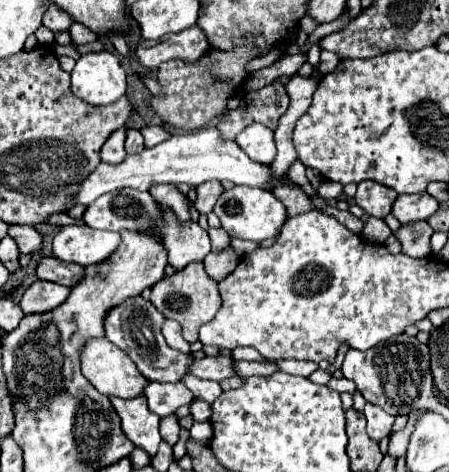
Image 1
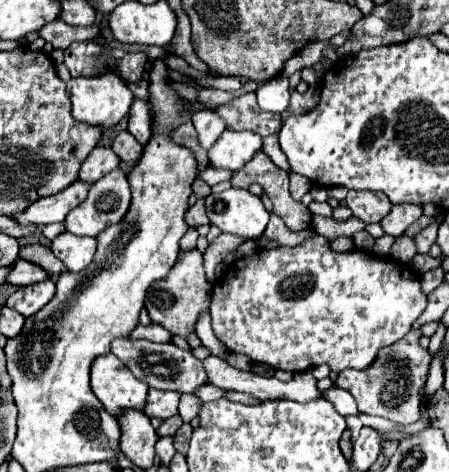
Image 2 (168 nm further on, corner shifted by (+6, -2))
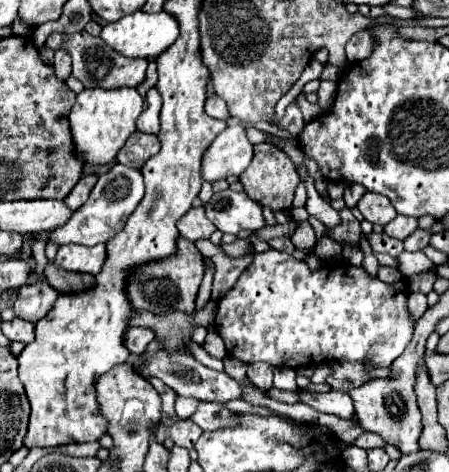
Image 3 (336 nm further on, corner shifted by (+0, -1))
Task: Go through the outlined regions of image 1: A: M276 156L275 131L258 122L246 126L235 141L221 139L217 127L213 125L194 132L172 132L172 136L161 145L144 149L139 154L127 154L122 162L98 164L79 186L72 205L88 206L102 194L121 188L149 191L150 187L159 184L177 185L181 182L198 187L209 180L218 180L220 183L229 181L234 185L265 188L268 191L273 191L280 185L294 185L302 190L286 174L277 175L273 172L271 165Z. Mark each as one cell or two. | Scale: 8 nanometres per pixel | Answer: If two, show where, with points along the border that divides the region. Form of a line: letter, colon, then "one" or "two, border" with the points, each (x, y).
A: two, border (235, 140), (235, 143), (250, 158), (270, 165)

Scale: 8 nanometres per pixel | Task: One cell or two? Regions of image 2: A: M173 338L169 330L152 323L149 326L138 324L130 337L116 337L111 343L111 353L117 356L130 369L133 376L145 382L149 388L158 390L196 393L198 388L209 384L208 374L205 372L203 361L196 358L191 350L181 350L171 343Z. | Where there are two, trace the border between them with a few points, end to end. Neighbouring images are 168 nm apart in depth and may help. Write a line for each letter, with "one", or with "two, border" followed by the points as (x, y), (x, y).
A: two, border (130, 337), (150, 341), (170, 343)

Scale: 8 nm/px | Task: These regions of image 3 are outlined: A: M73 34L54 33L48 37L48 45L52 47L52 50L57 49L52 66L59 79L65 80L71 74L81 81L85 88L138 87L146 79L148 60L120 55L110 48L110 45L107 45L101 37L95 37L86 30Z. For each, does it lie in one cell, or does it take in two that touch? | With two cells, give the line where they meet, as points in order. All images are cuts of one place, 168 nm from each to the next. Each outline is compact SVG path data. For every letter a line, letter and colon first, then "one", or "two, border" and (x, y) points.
A: two, border (57, 49), (62, 45), (69, 52), (71, 73)

